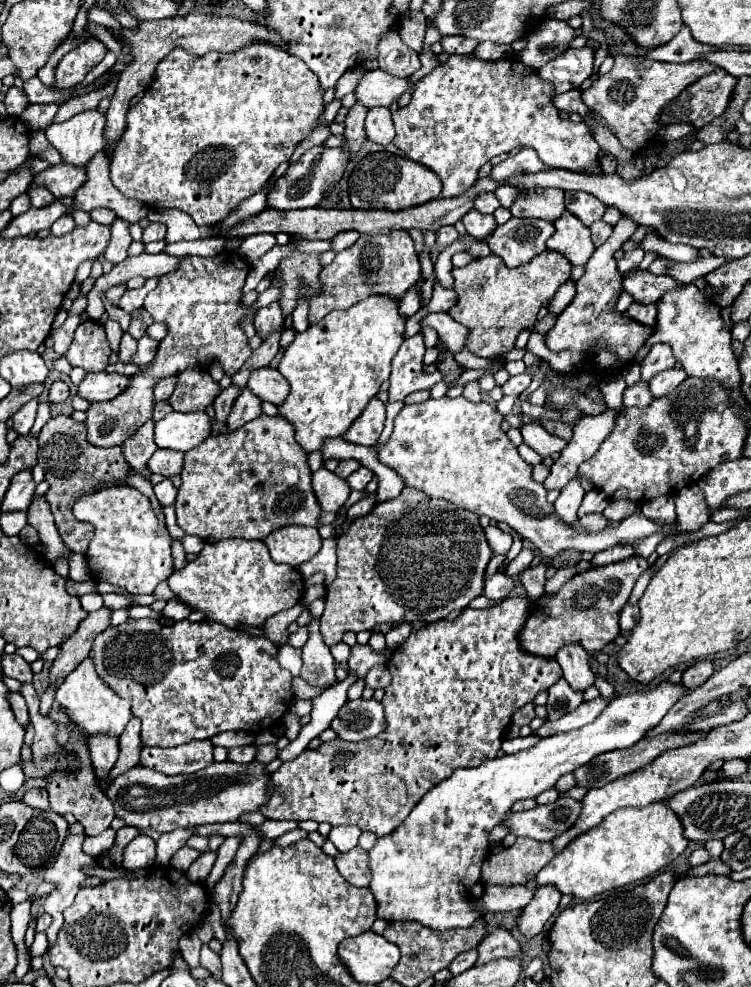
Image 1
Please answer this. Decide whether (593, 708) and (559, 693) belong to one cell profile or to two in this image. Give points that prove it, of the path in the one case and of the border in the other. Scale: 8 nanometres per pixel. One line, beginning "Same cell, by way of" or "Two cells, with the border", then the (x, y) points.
Two cells, with the border (546, 720), (554, 721), (560, 719), (563, 715), (577, 709), (584, 701)

